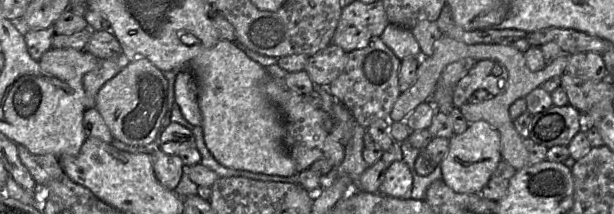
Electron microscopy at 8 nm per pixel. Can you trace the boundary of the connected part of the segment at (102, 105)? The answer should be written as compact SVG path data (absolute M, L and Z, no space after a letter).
M146 58L135 59L100 89L96 107L114 139L131 146L153 143L168 110L169 82L165 74Z

